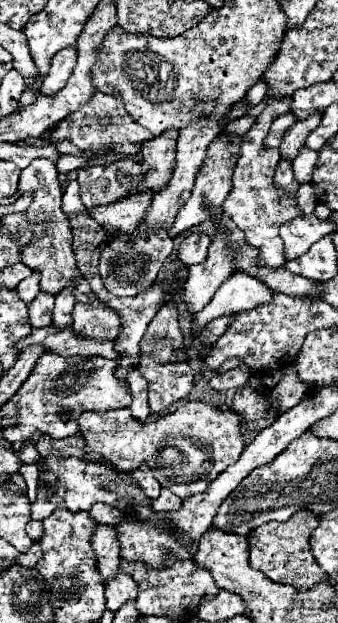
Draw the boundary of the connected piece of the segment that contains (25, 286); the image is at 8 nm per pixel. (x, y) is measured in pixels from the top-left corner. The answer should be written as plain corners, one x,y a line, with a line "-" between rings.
33,273
29,279
23,279
19,285
17,285
17,295
21,297
21,301
25,301
27,305
37,297
39,293
39,287
37,287
37,273

